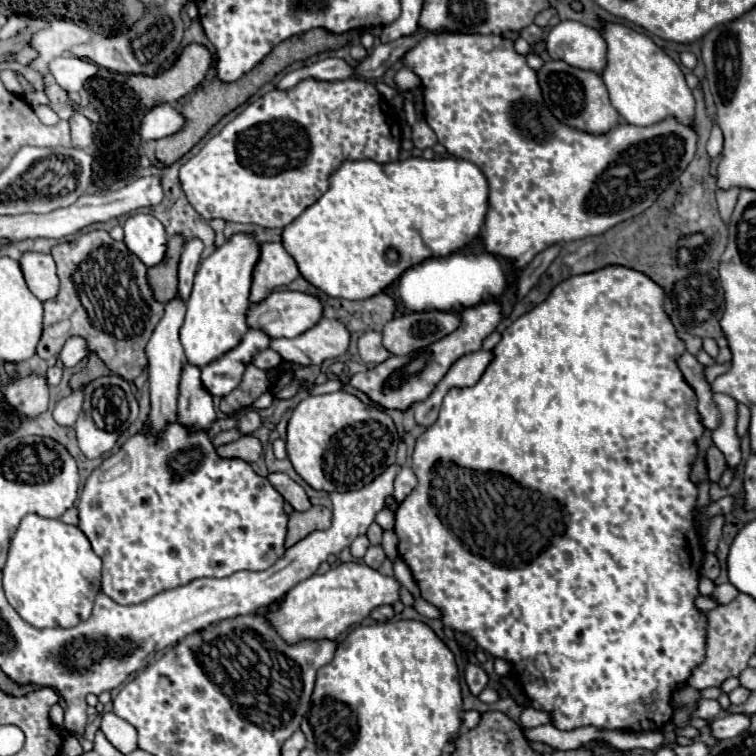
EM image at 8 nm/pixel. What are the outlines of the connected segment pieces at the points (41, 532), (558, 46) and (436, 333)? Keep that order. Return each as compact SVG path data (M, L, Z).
M31 513L31 515L27 515L27 517L21 521L17 533L15 533L13 539L11 539L9 557L7 557L7 563L5 563L5 569L3 569L3 589L5 589L5 595L7 595L9 603L11 603L11 607L13 607L29 625L33 625L33 627L37 627L37 629L43 629L43 627L73 627L73 625L85 621L85 619L91 615L93 601L95 601L97 593L101 591L101 559L93 553L93 549L91 549L91 545L89 545L89 539L85 537L85 533L81 533L79 527L67 525L67 523L63 523L61 519L45 519L45 517L39 517L39 515Z
M561 21L547 35L547 53L573 67L603 73L607 65L607 43L597 29L577 21Z
M403 313L383 327L383 347L391 355L409 355L453 333L457 325L459 317L455 313Z

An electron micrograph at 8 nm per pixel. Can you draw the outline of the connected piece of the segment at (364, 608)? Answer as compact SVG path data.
M341 563L323 575L313 575L285 593L285 599L273 601L267 621L279 637L295 645L305 639L337 639L349 627L359 625L377 605L393 605L399 599L399 581L385 577L365 563Z

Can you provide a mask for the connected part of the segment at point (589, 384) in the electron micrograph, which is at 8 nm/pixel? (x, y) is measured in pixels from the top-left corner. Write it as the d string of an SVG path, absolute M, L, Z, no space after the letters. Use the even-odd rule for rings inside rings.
M607 265L603 269L591 271L591 273L583 273L583 275L573 275L565 281L561 281L559 285L555 285L549 293L549 297L539 303L537 307L533 307L531 311L527 311L525 315L521 315L517 321L513 321L503 333L501 333L501 341L497 343L497 347L493 349L493 361L489 363L489 367L485 369L485 373L481 375L481 379L471 385L471 387L463 387L463 389L451 389L441 405L439 417L437 421L425 429L423 435L417 437L415 443L415 451L413 451L413 473L417 477L417 487L405 497L403 503L399 503L397 511L395 511L395 533L399 537L399 555L401 559L409 565L415 583L419 585L421 597L425 601L429 601L431 605L435 605L441 611L441 621L443 625L451 627L453 631L461 631L461 633L469 633L479 647L483 647L485 651L489 651L495 659L505 659L509 663L513 663L513 673L517 675L525 695L531 701L531 707L539 709L539 711L547 711L551 713L551 723L561 729L561 731L569 731L569 729L577 729L577 727L587 727L593 725L597 729L607 729L607 731L633 731L633 733L647 733L647 731L659 731L663 729L663 725L667 721L671 721L673 713L675 713L675 705L673 705L673 691L681 689L687 685L687 679L691 677L691 671L701 665L701 661L705 661L705 639L707 639L707 617L703 611L699 611L695 607L695 599L701 595L699 593L699 569L703 563L703 543L701 537L697 533L697 485L691 481L689 473L691 473L691 465L697 457L697 443L695 439L699 439L705 431L699 411L697 411L697 395L695 391L689 387L689 383L685 381L677 361L681 357L681 353L685 351L685 343L683 339L677 337L677 331L669 319L669 315L665 313L665 291L663 287L659 287L649 275L631 269L631 267L623 267L623 265Z

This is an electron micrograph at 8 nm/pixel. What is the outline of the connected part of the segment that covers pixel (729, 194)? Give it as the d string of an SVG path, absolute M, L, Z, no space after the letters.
M731 187L731 189L717 189L715 195L717 195L717 205L719 205L719 213L723 217L725 223L729 223L729 217L733 213L733 205L737 203L737 193L739 189L737 187Z

